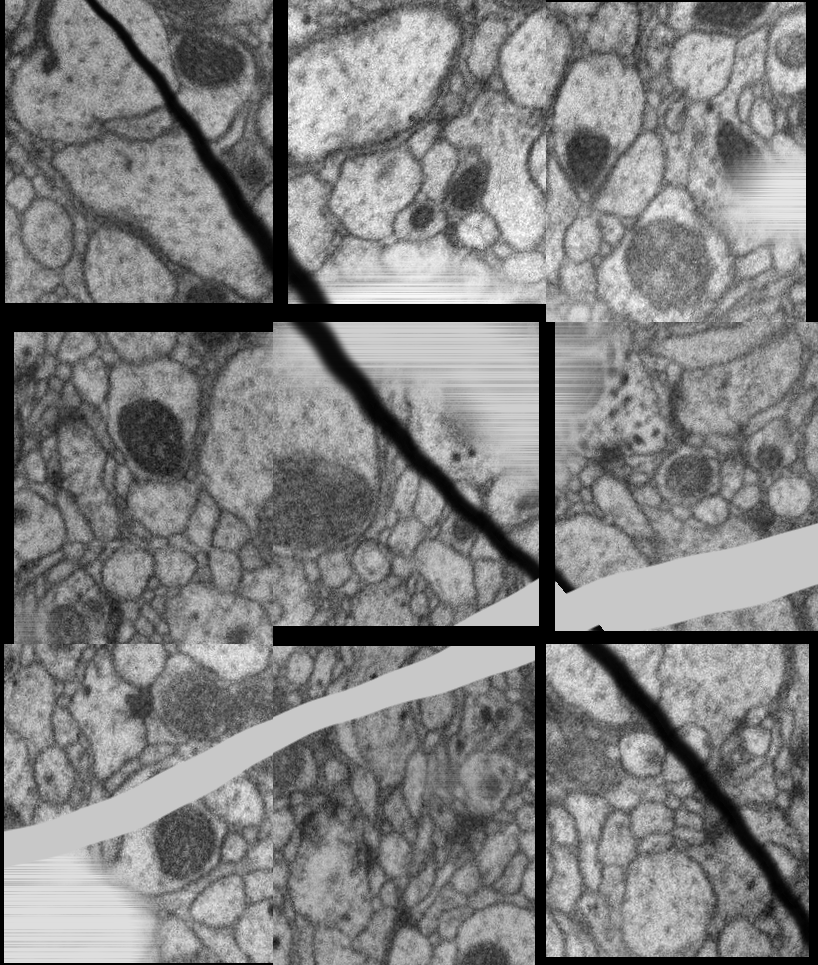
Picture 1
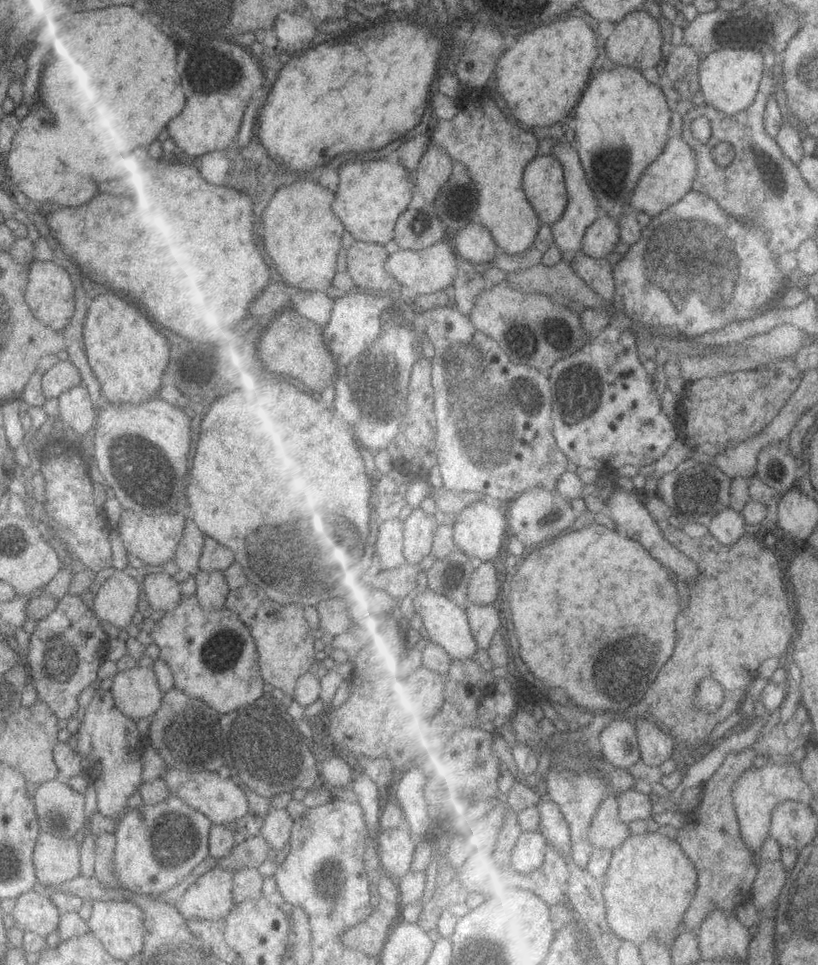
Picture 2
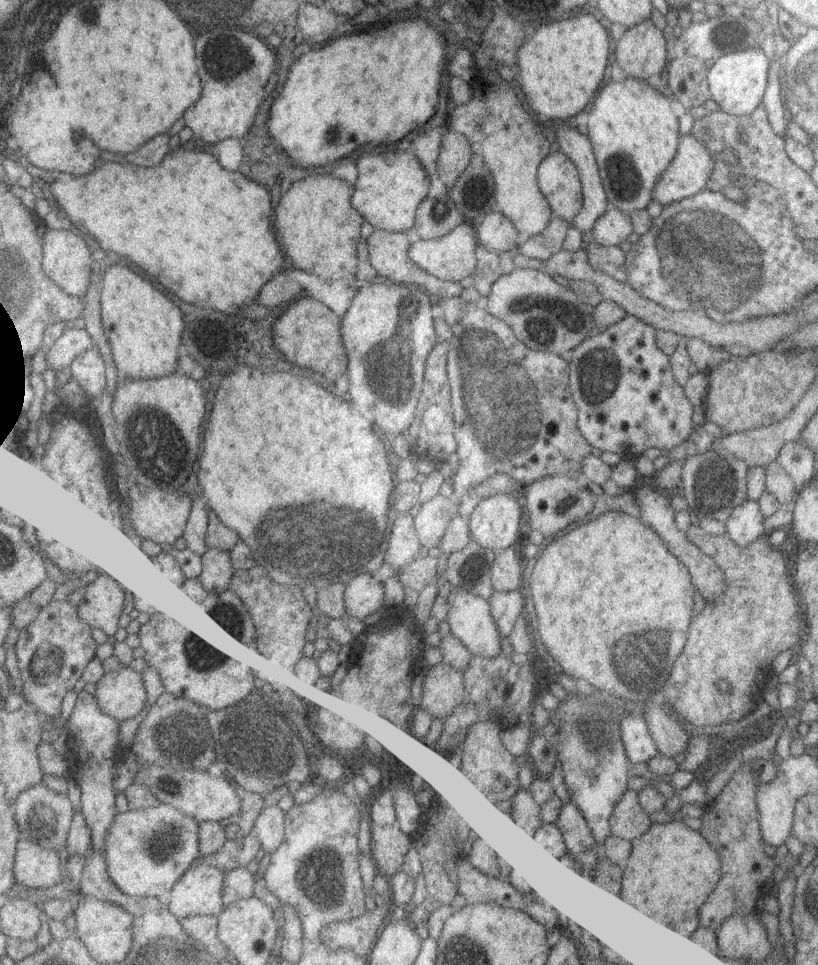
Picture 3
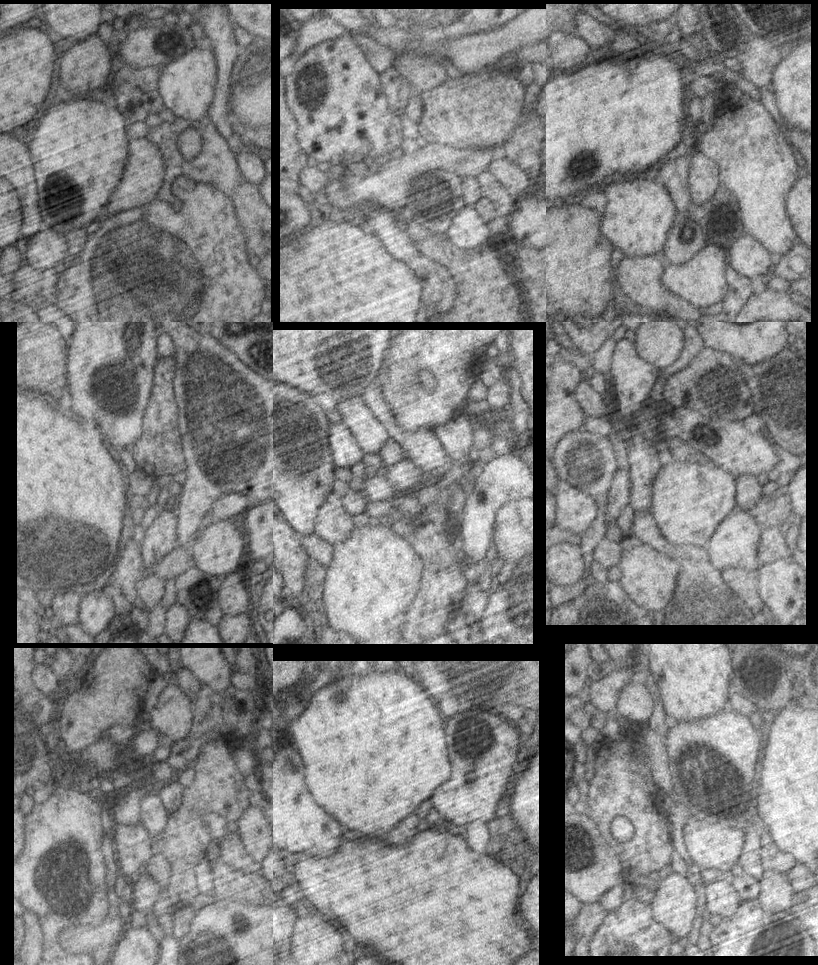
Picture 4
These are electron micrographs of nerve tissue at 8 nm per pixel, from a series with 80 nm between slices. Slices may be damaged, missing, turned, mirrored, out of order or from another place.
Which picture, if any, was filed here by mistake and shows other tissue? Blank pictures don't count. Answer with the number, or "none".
none

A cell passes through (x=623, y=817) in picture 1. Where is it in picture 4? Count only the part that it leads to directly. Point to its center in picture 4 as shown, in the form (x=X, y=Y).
(x=332, y=524)

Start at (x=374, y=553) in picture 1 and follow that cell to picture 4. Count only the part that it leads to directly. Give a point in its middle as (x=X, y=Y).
(x=97, y=614)

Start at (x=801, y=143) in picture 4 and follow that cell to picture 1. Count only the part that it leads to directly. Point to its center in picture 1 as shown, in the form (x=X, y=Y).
(x=562, y=206)

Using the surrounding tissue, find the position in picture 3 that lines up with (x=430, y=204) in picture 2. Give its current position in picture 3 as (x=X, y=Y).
(x=450, y=192)

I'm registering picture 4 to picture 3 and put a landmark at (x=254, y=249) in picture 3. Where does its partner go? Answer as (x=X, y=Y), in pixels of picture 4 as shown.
(x=504, y=932)

